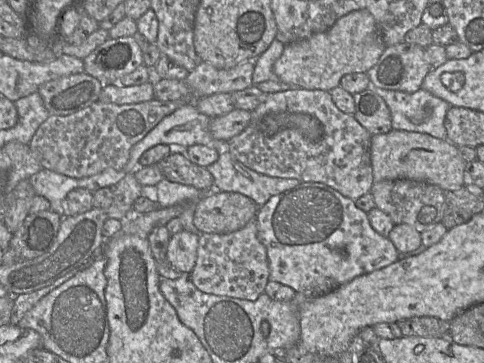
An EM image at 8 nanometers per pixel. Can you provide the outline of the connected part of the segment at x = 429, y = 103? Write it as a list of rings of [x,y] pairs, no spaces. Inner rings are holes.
[[[372,88],[389,107],[393,130],[429,134],[445,140],[444,120],[450,105],[441,98],[420,88],[408,93],[382,88]]]

